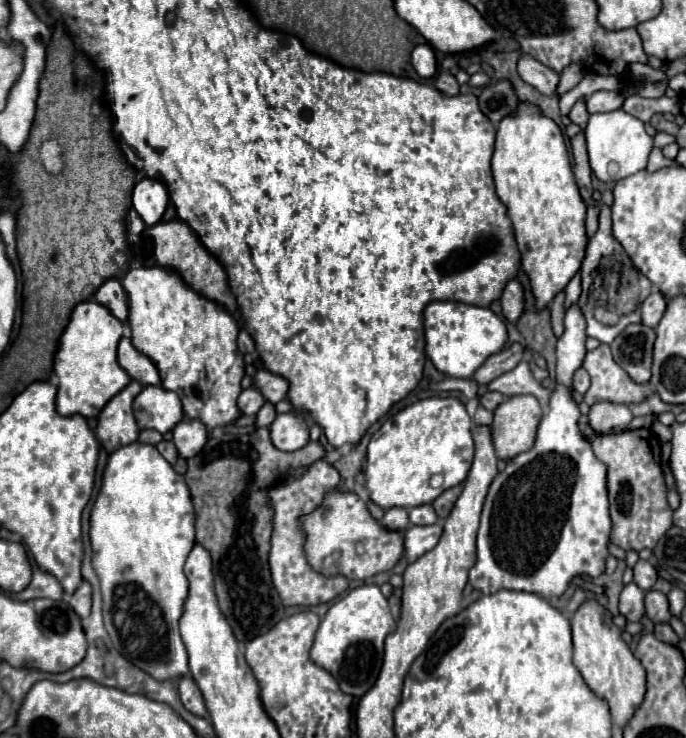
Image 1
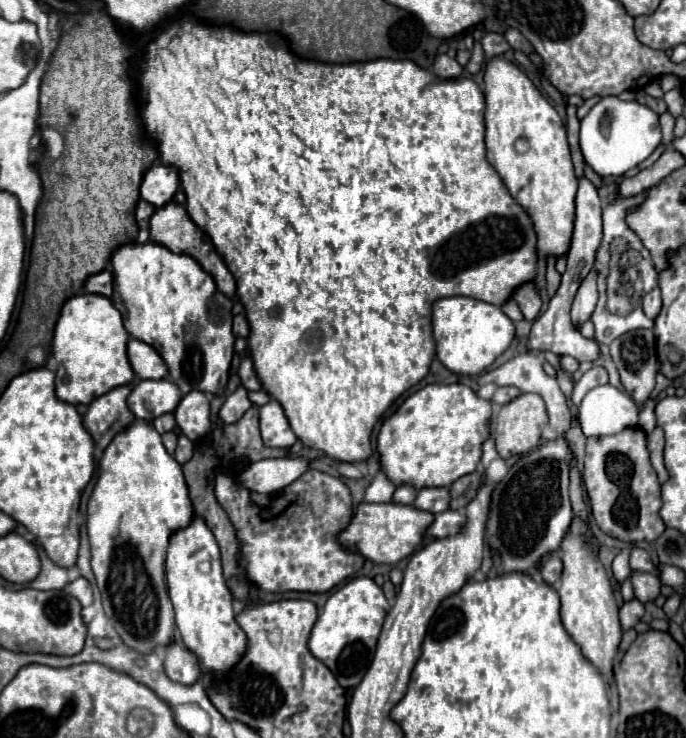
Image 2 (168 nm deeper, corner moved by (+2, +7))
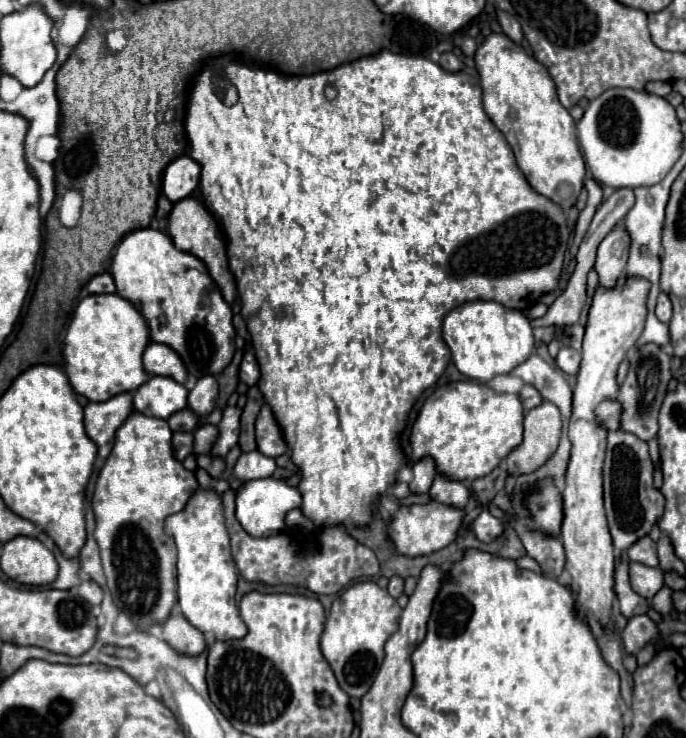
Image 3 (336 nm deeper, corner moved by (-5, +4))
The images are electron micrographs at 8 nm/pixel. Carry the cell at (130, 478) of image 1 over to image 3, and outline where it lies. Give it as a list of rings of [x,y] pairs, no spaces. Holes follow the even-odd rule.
[[[134,411],[116,431],[114,449],[96,481],[92,507],[96,515],[94,539],[100,547],[108,589],[116,607],[140,631],[164,623],[178,601],[176,545],[164,533],[164,521],[168,515],[180,513],[196,489],[198,481],[194,473],[186,471],[172,455],[172,431],[168,423]]]

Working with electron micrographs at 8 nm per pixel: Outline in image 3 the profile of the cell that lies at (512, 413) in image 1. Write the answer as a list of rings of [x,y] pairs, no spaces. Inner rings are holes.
[[[544,401],[524,415],[524,439],[506,459],[510,475],[536,471],[558,447],[560,441],[560,411],[554,403]]]

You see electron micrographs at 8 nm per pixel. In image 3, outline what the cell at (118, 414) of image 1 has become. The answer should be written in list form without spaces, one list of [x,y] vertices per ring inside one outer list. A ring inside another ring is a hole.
[[[120,393],[108,401],[86,405],[84,425],[88,437],[98,447],[98,457],[106,459],[110,455],[118,427],[120,423],[124,423],[124,419],[128,419],[132,411],[132,393]]]

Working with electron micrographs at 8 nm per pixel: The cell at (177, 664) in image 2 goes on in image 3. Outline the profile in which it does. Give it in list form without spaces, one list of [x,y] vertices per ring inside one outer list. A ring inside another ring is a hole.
[[[176,611],[164,623],[162,639],[182,655],[200,655],[206,649],[204,635]]]

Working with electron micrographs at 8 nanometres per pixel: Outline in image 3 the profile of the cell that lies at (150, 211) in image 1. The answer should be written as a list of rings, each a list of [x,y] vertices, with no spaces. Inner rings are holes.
[[[182,155],[166,167],[162,179],[162,193],[168,197],[170,203],[176,203],[196,189],[198,175],[200,165],[192,161],[188,155]]]

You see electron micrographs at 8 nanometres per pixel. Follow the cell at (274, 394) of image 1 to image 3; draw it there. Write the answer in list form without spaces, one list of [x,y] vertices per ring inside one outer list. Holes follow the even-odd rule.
[[[246,353],[244,359],[242,359],[242,365],[240,365],[240,379],[242,379],[248,387],[256,385],[258,379],[260,379],[260,369],[258,369],[256,359],[254,359],[252,353]]]

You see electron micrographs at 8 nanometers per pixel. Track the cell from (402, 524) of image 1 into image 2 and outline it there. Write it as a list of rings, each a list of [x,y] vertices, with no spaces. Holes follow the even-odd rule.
[[[403,484],[403,486],[397,486],[395,494],[393,494],[393,502],[399,502],[399,504],[411,504],[417,496],[417,490],[411,486],[411,484]]]

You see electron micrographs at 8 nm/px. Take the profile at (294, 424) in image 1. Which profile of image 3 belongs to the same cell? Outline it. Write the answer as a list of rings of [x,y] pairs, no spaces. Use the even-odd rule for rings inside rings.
[[[262,405],[262,411],[256,421],[256,445],[268,457],[280,457],[288,451],[284,433],[268,405]]]

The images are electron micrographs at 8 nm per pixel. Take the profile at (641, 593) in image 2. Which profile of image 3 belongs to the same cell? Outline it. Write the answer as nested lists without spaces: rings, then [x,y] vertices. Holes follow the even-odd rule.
[[[630,563],[630,581],[638,595],[652,601],[652,597],[664,587],[664,571],[658,567],[644,567],[642,563]]]

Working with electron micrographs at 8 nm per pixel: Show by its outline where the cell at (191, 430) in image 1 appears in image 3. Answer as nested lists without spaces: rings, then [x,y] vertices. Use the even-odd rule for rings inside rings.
[[[206,375],[206,377],[198,379],[194,389],[188,393],[188,407],[192,411],[196,411],[196,415],[200,415],[200,417],[208,417],[216,405],[216,399],[218,399],[216,377]]]

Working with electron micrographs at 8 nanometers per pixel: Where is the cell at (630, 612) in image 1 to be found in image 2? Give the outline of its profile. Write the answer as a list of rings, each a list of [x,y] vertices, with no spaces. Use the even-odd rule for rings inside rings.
[[[635,598],[631,602],[625,602],[623,608],[619,610],[619,620],[621,620],[621,628],[623,630],[629,630],[633,628],[641,618],[643,618],[643,604]]]

